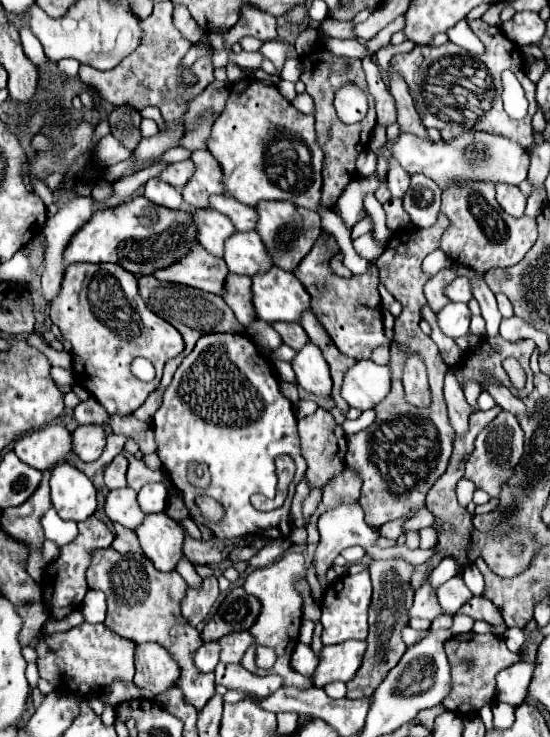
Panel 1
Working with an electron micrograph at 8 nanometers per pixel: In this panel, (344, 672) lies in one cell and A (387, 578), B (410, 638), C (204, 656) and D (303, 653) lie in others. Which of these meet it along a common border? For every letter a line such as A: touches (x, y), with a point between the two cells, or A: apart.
A: touches (360, 664)
B: apart
C: apart
D: touches (315, 668)

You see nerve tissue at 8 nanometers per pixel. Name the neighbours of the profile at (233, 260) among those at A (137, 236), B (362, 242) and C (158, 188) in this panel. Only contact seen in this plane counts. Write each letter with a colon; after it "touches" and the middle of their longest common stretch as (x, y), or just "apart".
A: apart
B: apart
C: apart

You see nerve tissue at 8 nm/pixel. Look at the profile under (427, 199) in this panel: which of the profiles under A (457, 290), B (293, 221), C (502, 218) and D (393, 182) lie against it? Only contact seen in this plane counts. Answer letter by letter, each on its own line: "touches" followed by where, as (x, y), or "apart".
A: apart
B: apart
C: touches (441, 200)
D: touches (408, 186)

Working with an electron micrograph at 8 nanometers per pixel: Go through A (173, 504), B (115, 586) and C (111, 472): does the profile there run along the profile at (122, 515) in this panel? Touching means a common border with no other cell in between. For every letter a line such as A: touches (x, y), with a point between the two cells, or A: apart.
A: apart
B: apart
C: touches (118, 488)

